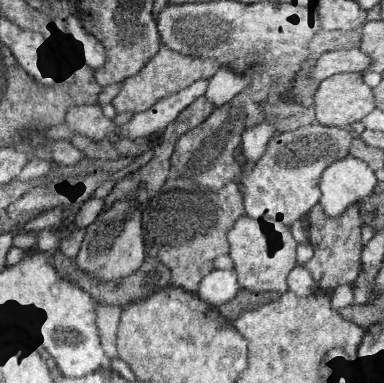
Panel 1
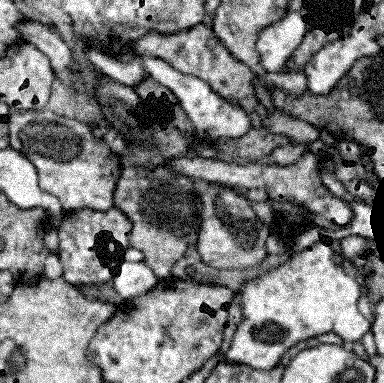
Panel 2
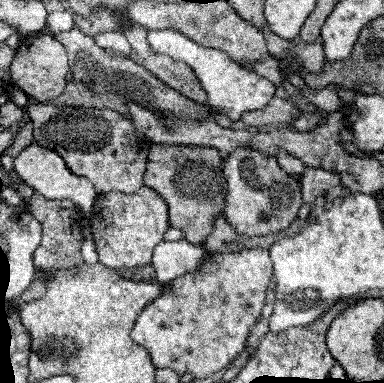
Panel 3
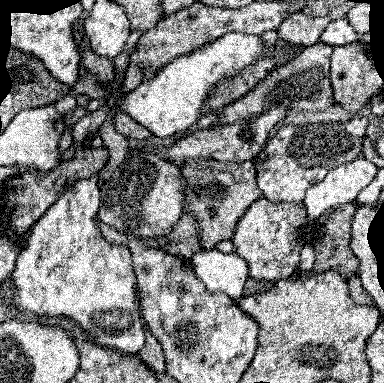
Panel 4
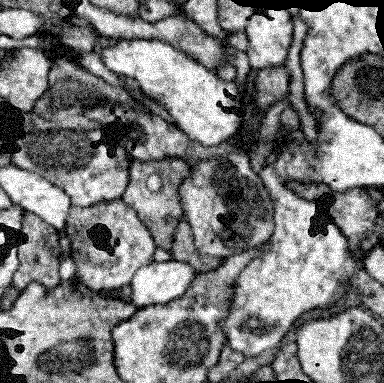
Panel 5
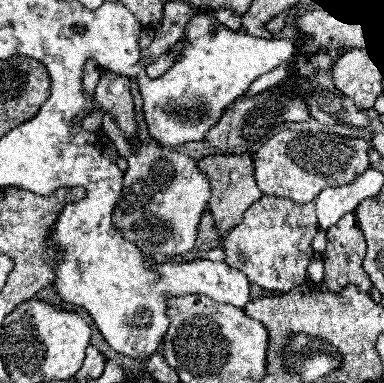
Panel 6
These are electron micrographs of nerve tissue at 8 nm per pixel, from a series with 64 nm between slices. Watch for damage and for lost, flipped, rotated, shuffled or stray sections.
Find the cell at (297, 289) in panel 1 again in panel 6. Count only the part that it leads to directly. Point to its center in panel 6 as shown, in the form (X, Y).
(315, 269)

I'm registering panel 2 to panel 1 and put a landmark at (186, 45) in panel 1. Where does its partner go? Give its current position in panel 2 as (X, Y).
(181, 28)

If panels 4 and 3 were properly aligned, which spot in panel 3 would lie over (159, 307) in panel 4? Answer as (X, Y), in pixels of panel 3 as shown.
(245, 294)

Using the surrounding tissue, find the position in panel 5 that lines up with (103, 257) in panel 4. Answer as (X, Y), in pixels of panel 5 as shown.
(271, 270)

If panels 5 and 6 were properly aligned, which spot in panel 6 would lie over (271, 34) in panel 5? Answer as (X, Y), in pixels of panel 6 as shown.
(112, 34)

